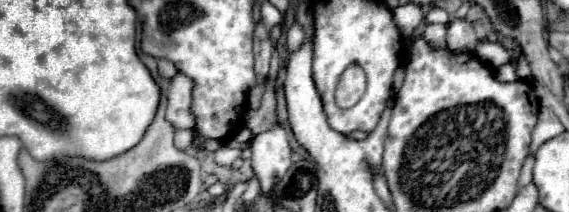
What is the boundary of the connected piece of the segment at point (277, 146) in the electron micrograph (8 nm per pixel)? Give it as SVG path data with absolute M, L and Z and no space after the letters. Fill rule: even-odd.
M280 122L252 140L252 168L260 180L262 192L272 190L274 182L278 182L278 178L282 178L282 174L286 174L286 170L292 166L290 154L292 150L286 130Z

